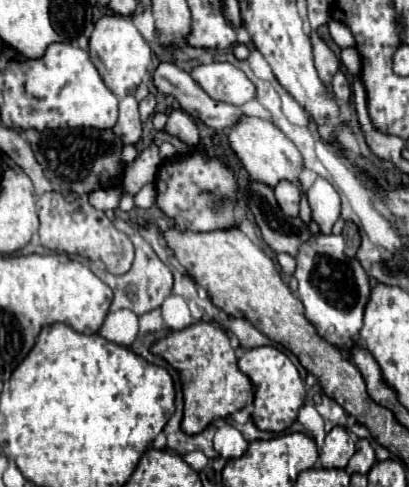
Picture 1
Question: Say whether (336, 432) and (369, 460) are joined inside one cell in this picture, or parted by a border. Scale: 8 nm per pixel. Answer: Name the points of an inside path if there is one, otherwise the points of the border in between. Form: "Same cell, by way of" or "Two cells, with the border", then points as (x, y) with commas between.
Two cells, with the border (345, 468), (347, 466), (347, 463), (349, 462), (349, 459), (355, 454), (355, 439)

